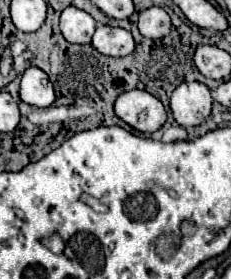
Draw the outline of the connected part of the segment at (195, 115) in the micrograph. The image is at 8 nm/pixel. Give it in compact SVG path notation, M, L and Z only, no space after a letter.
M199 81L181 83L169 99L171 113L181 127L203 123L211 115L211 103L213 99L209 87Z

